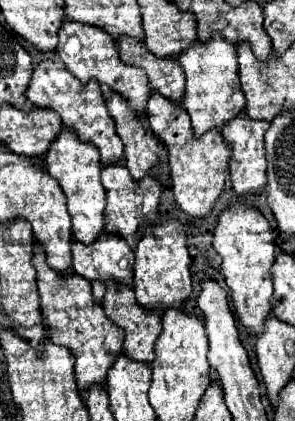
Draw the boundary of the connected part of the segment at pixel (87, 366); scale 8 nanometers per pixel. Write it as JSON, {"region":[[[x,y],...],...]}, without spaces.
{"region":[[[34,244],[34,258],[32,258],[32,266],[38,272],[38,290],[40,290],[40,298],[42,298],[42,316],[44,322],[48,326],[48,334],[50,334],[50,342],[58,344],[58,346],[66,346],[70,350],[70,354],[76,358],[76,384],[80,392],[86,392],[86,388],[90,388],[90,384],[106,384],[106,370],[112,368],[114,356],[118,356],[118,352],[122,352],[122,344],[124,344],[124,332],[114,326],[108,316],[104,314],[102,306],[94,304],[92,300],[92,290],[90,290],[90,282],[84,280],[82,276],[76,276],[74,272],[64,274],[56,274],[48,264],[46,264],[46,254],[42,250],[40,244]]]}

